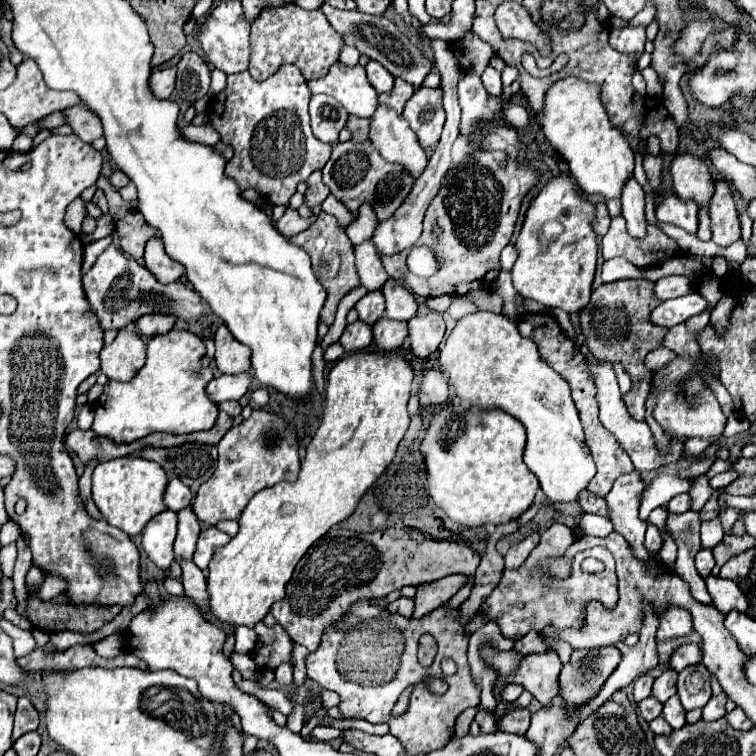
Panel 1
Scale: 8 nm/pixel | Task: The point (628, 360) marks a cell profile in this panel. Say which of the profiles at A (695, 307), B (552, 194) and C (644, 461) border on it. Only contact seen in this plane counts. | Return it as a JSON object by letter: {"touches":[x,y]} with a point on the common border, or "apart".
{"A":{"touches":[651,320]},"B":{"touches":[588,303]},"C":{"touches":[604,361]}}

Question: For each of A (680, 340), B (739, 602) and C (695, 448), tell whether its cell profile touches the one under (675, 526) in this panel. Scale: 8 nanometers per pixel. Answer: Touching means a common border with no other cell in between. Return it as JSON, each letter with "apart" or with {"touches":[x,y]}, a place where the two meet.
{"A":"apart","B":{"touches":[708,591]},"C":"apart"}

